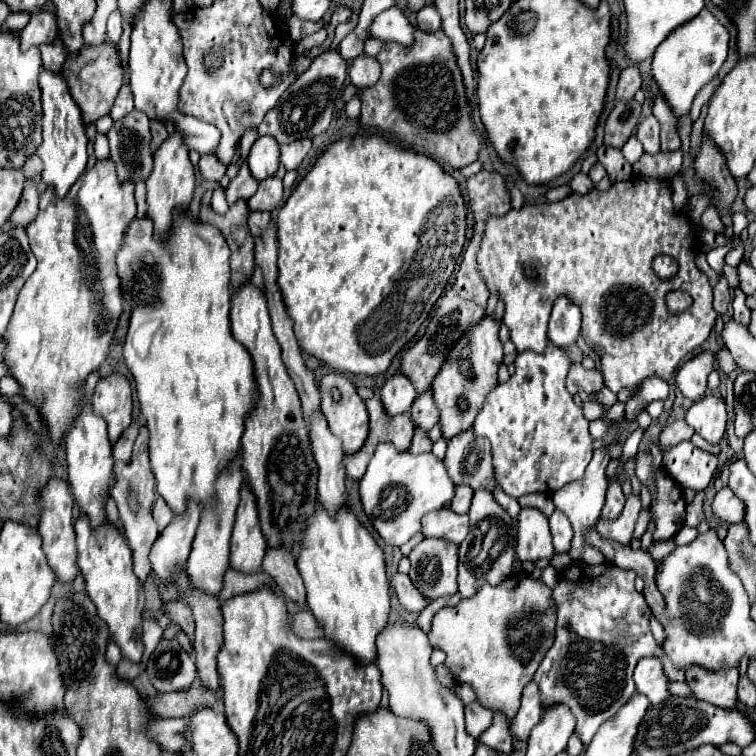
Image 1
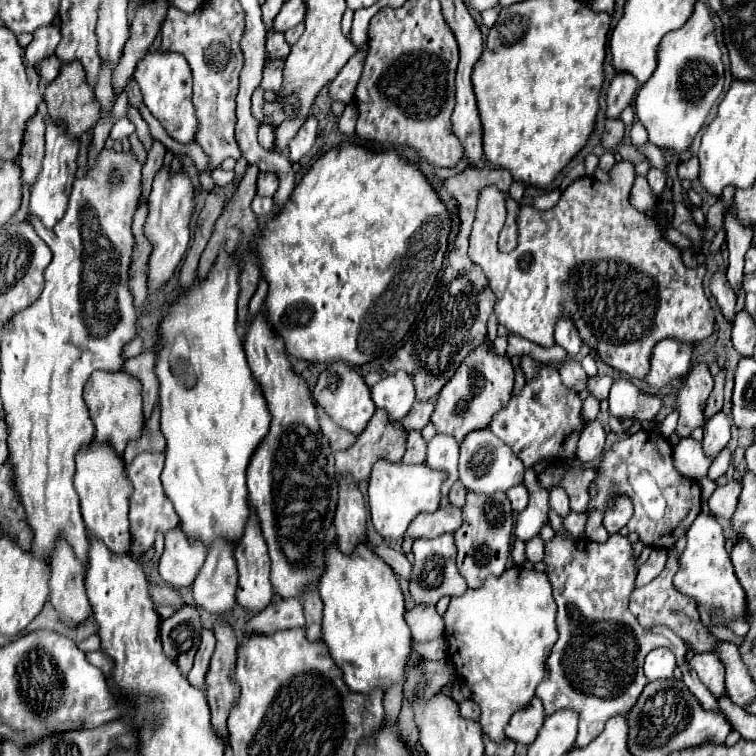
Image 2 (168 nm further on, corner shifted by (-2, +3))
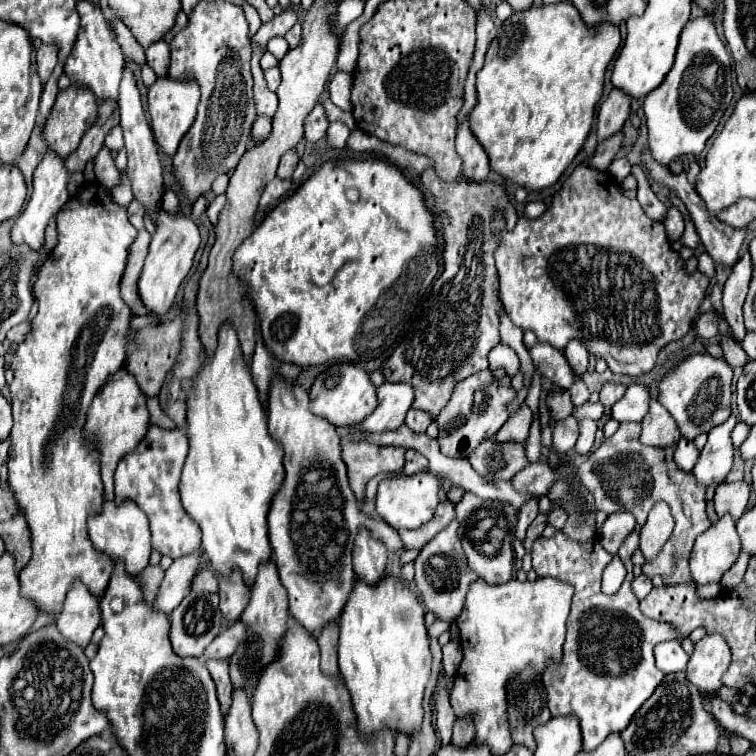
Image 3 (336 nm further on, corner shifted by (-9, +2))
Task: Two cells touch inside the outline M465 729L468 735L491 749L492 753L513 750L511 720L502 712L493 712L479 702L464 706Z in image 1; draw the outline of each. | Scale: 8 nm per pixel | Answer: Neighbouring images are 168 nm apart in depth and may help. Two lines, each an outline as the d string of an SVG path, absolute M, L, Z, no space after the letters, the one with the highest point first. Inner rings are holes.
M479 702L464 706L465 729L473 739L479 740L479 736L489 729L494 712L483 707Z
M494 712L489 729L479 736L478 742L491 749L492 753L510 753L513 750L512 738L511 720L502 712Z

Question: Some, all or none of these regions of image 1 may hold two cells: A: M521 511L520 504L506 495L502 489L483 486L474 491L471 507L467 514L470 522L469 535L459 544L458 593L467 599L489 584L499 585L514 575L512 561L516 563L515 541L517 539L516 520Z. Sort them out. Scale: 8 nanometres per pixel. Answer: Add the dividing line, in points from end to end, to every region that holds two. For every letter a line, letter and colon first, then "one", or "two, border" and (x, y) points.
A: two, border (493, 490), (493, 498), (515, 521)

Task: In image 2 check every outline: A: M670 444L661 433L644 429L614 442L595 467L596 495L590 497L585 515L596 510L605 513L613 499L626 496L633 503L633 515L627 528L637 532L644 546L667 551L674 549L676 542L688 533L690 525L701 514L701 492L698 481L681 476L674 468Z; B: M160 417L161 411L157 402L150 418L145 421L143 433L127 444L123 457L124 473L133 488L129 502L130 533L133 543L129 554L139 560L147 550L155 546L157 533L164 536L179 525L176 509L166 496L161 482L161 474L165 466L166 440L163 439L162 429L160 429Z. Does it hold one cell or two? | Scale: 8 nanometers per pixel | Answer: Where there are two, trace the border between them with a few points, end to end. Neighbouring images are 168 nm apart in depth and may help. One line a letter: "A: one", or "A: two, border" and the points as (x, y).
A: one
B: two, border (164, 451), (142, 451), (125, 464)

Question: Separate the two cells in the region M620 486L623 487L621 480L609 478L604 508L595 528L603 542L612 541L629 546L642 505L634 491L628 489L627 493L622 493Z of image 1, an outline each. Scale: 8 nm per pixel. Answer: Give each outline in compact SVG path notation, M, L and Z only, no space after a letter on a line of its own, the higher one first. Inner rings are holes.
M618 478L608 481L608 488L605 497L604 508L602 509L601 518L603 519L615 519L620 512L623 511L623 507L626 501L626 491L622 493L623 483Z
M628 489L623 511L615 519L600 518L595 524L597 535L605 541L629 546L633 539L635 524L638 520L642 505L640 497L634 491Z

